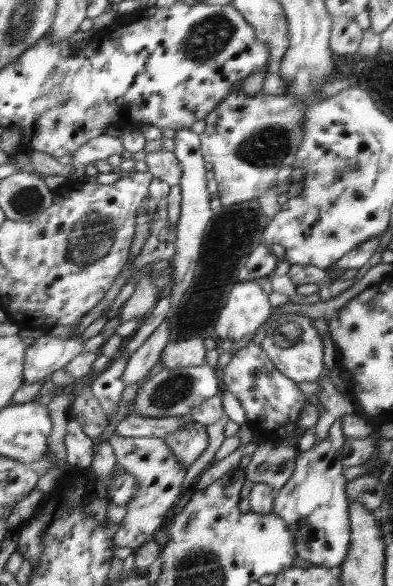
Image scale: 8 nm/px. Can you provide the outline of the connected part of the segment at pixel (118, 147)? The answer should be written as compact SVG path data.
M104 133L73 153L74 172L69 178L83 182L90 164L96 162L96 160L106 160L114 154L122 154L123 151L121 137Z

